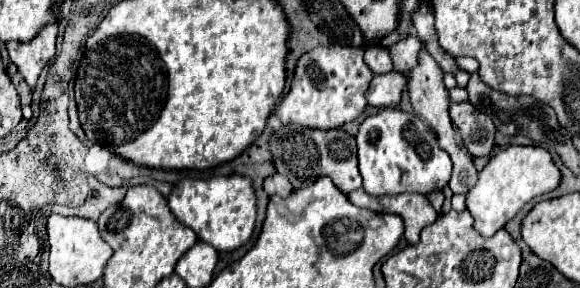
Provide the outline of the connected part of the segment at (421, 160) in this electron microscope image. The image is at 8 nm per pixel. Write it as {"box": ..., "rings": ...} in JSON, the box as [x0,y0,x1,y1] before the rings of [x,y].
{"box":[357,108,451,196],"rings":[[[387,108],[363,120],[357,134],[357,154],[363,188],[371,196],[401,192],[429,194],[441,190],[451,178],[451,158],[439,148],[435,132],[421,116],[401,108]]]}

